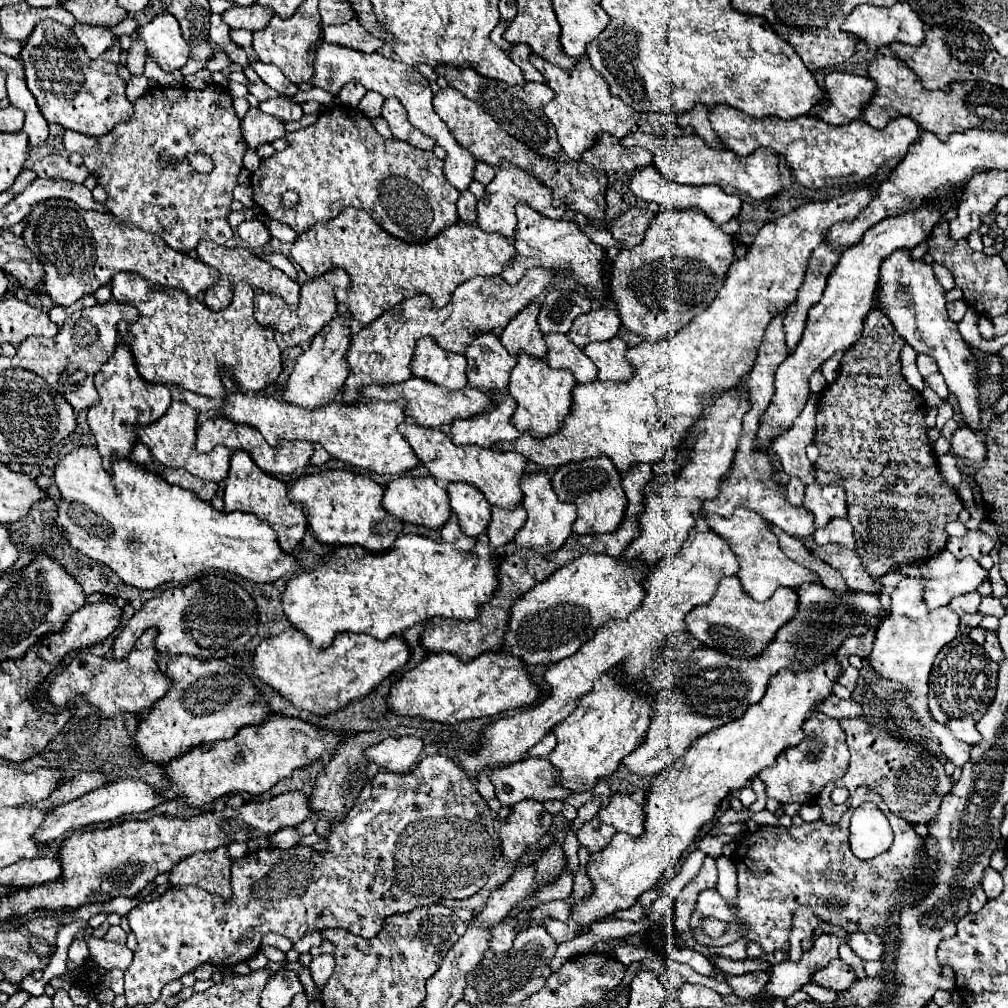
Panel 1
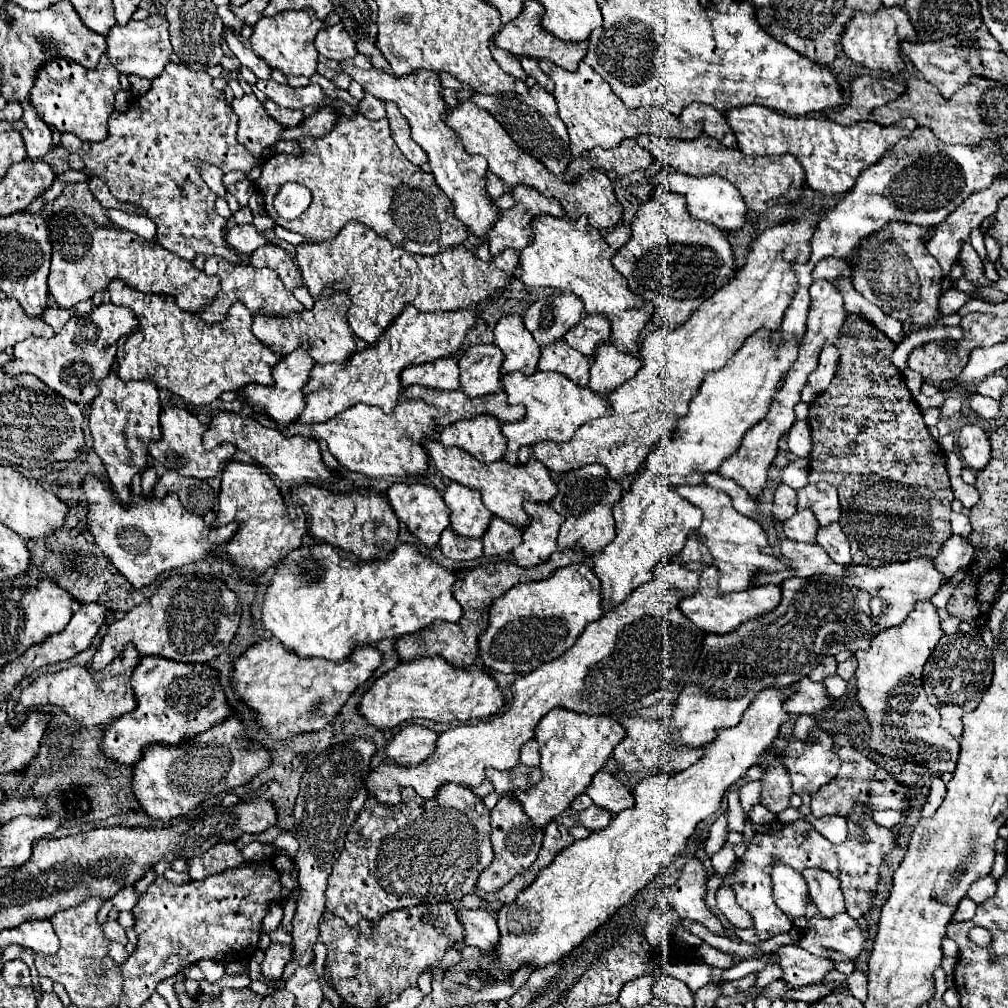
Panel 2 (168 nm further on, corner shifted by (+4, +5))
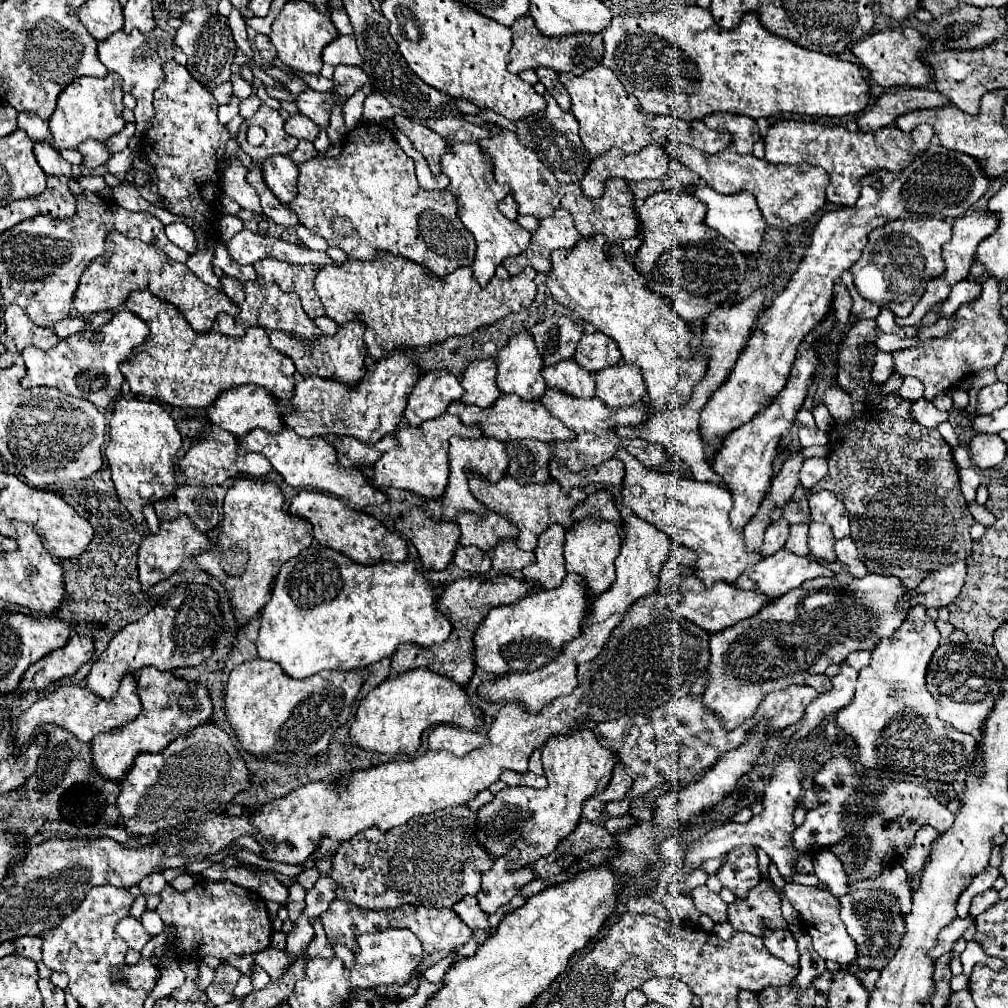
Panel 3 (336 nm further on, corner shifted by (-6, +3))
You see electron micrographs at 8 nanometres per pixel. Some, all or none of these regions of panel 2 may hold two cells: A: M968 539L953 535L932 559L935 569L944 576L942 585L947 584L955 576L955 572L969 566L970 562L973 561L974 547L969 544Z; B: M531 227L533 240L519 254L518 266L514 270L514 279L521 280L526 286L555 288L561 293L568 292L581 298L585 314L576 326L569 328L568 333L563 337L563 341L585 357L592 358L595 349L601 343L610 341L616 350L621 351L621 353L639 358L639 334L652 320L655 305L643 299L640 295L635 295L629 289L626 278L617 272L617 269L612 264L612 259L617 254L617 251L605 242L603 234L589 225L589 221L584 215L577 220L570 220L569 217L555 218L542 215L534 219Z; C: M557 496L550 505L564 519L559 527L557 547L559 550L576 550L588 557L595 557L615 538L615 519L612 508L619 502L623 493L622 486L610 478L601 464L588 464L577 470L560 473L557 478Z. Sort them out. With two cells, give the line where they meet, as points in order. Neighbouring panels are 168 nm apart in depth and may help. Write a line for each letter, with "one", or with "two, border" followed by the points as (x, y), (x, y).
A: one
B: two, border (585, 314), (600, 314), (607, 320), (610, 326), (610, 340)
C: one

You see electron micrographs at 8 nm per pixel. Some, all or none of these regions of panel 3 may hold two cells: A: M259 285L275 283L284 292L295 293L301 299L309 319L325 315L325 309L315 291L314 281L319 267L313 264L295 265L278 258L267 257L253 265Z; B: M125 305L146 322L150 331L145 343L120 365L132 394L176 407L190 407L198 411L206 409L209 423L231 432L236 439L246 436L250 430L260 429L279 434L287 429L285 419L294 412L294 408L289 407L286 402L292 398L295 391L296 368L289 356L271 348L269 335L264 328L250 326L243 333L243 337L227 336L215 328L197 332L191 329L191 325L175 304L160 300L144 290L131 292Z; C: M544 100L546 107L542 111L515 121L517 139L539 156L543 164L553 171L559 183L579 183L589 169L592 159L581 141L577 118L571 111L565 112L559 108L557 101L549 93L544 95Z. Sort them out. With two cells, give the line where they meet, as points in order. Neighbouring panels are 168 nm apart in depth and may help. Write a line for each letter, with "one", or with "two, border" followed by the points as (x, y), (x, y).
A: one
B: two, border (285, 403), (265, 387), (246, 383), (224, 391), (206, 410)
C: one

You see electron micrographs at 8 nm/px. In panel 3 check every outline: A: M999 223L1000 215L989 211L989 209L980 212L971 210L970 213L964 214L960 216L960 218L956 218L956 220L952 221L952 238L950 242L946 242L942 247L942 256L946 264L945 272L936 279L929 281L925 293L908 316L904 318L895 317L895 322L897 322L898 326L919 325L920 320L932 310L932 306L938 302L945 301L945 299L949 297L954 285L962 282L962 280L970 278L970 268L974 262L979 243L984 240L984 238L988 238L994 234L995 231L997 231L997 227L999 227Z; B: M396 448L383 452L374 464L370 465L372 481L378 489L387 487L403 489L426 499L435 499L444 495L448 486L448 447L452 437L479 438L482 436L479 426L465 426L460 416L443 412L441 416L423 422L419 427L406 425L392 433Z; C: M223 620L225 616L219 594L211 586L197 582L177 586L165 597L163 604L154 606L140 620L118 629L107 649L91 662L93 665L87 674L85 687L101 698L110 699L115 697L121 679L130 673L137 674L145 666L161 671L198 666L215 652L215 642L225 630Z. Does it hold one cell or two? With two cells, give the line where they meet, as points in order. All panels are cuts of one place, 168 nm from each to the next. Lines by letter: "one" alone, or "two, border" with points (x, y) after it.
A: one
B: one
C: one

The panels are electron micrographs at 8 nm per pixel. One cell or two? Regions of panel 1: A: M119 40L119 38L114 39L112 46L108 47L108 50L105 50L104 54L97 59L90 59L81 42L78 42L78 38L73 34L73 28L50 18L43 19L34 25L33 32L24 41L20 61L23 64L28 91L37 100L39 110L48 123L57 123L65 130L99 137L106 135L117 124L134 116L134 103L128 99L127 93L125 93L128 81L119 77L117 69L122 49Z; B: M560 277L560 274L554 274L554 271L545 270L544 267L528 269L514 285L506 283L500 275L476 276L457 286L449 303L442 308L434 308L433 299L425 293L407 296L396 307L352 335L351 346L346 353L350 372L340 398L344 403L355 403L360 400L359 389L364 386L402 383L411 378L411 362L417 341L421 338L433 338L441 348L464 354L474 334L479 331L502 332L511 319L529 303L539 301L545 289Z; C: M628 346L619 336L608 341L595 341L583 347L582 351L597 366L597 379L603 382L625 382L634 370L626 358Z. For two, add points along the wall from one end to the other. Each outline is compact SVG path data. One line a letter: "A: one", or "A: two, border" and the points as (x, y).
A: one
B: one
C: one

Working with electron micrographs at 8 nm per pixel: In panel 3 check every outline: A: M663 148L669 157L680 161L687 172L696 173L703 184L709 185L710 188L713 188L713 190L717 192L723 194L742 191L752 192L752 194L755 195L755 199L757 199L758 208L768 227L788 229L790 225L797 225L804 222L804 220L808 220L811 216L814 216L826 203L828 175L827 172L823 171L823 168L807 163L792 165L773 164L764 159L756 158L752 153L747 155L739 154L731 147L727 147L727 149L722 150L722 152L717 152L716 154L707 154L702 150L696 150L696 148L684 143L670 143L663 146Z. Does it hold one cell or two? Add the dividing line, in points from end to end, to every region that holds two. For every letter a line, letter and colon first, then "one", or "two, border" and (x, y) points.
A: one

